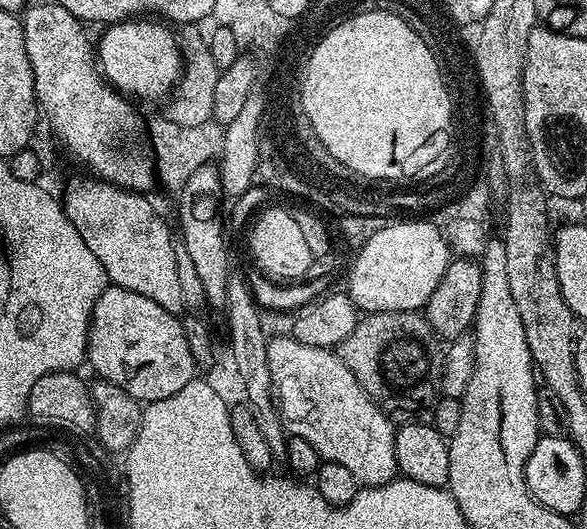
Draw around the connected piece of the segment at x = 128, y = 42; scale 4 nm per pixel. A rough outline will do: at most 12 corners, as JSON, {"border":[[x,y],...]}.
{"border":[[114,22],[95,47],[100,73],[129,99],[173,93],[184,69],[173,27]]}

